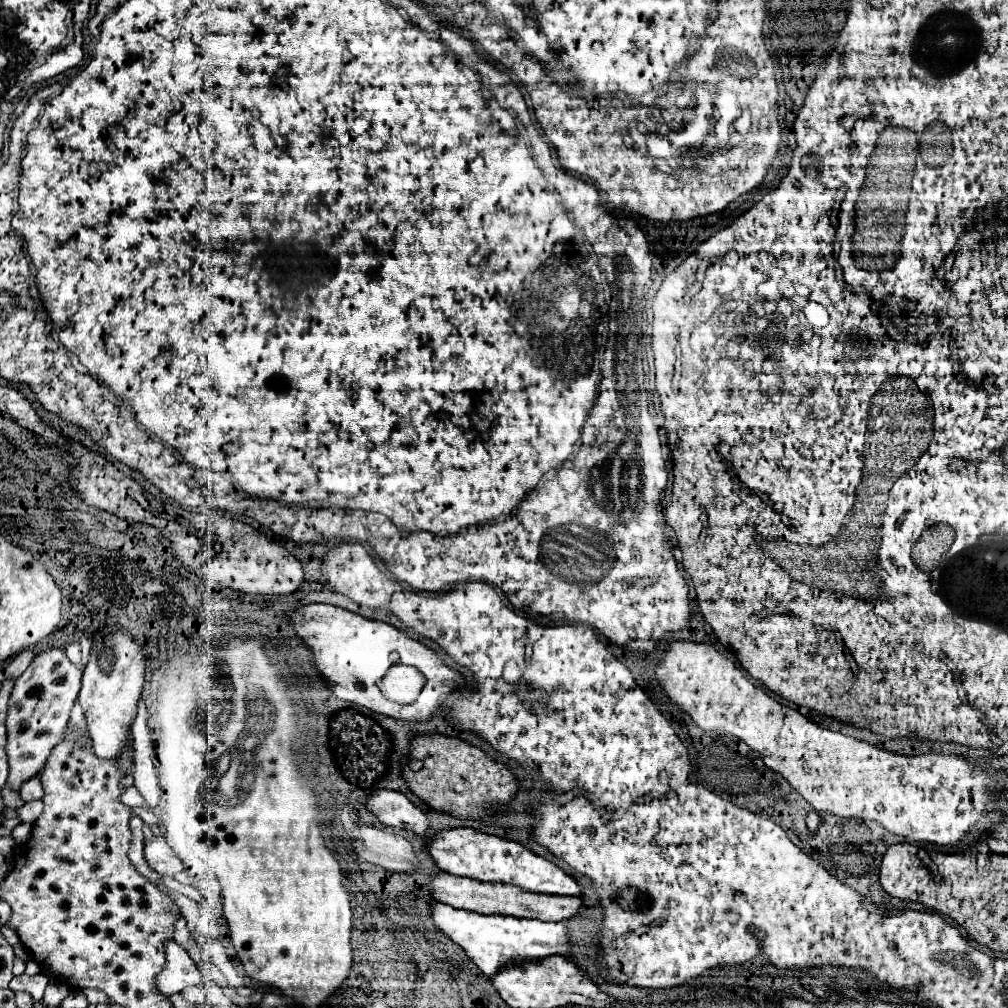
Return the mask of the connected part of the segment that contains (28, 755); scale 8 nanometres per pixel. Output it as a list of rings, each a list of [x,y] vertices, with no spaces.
[[[58,647],[38,653],[28,665],[28,669],[16,679],[6,717],[8,725],[6,753],[10,763],[8,783],[12,785],[12,789],[18,791],[22,781],[34,777],[44,767],[50,749],[64,739],[64,729],[80,691],[80,679],[82,679],[80,667],[70,663],[66,653]]]

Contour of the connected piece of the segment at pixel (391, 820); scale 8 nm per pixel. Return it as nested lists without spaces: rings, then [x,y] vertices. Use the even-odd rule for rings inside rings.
[[[388,789],[374,791],[368,799],[368,809],[384,825],[398,827],[416,835],[428,835],[430,831],[430,819],[424,813],[424,809],[414,805],[400,791],[388,791]]]

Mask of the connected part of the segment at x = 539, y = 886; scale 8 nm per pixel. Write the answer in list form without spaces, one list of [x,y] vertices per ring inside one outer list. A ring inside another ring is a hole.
[[[458,827],[438,833],[434,839],[430,839],[428,853],[434,859],[434,863],[450,875],[470,877],[482,883],[508,883],[532,893],[576,897],[582,895],[582,885],[572,875],[564,873],[556,863],[532,853],[530,849],[526,849],[516,841],[478,833],[468,827]]]

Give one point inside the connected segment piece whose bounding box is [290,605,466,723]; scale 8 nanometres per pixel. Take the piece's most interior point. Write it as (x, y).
(352, 652)

